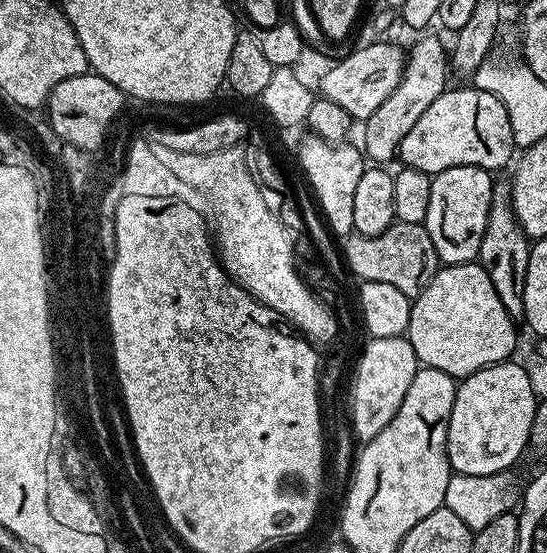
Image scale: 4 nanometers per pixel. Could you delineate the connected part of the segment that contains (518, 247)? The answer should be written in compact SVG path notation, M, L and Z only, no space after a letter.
M496 182L489 209L489 221L481 237L477 262L483 266L485 273L489 273L489 281L493 281L493 289L497 289L497 297L501 297L501 305L505 305L505 313L509 313L509 317L516 321L523 319L525 269L529 269L530 252L529 236L521 229L511 208L510 182Z

